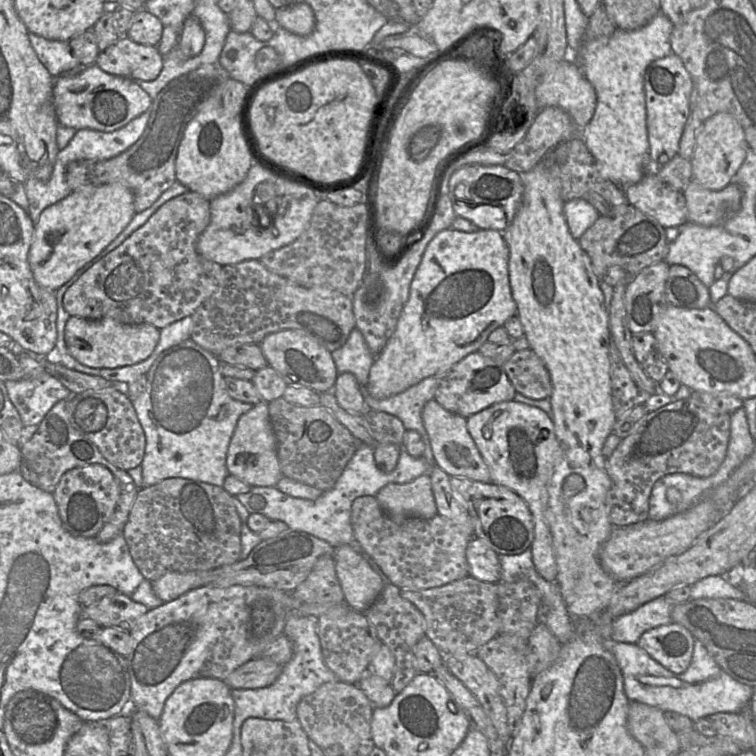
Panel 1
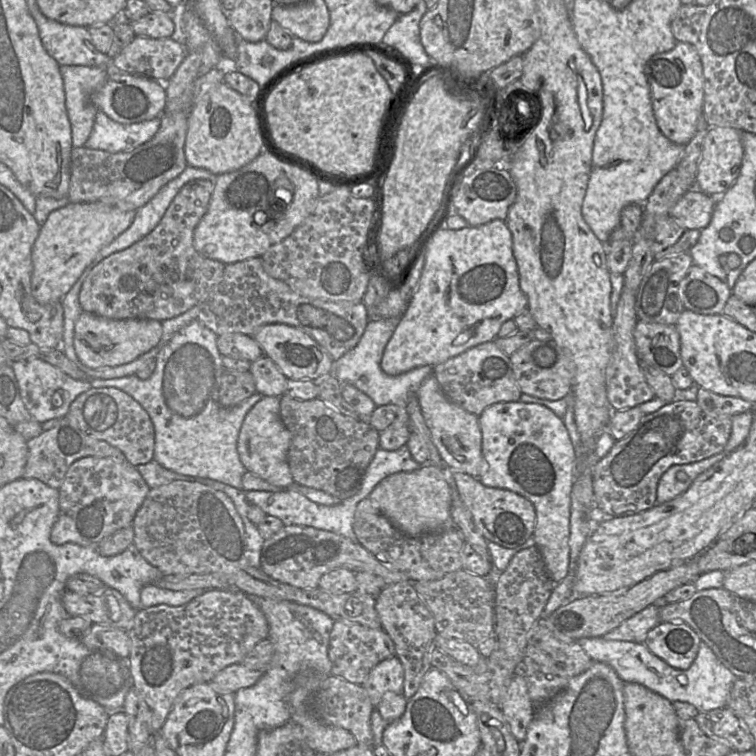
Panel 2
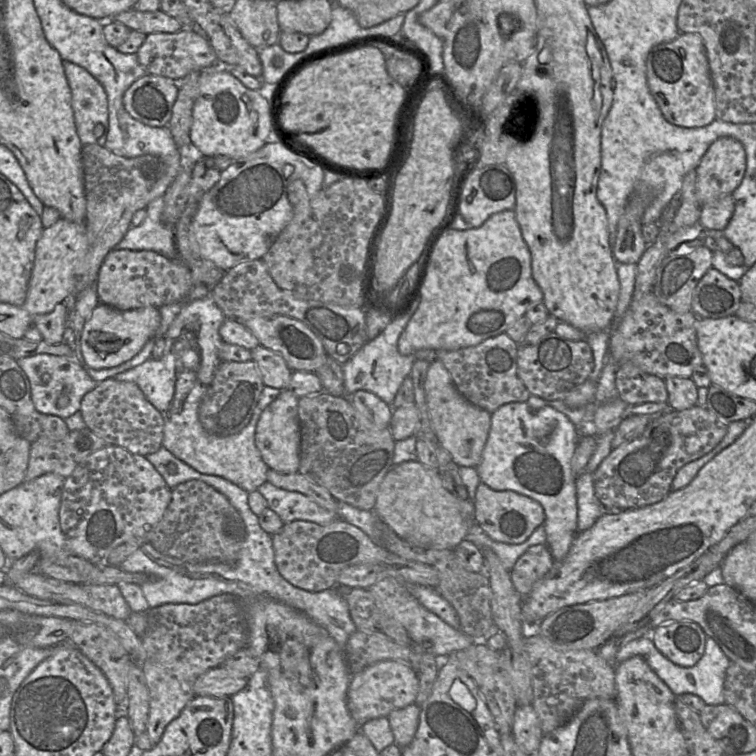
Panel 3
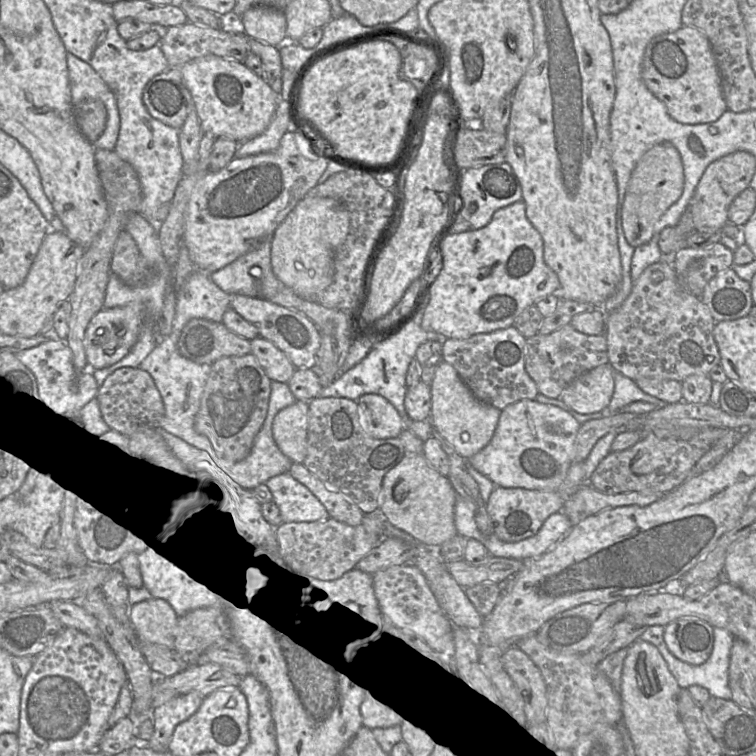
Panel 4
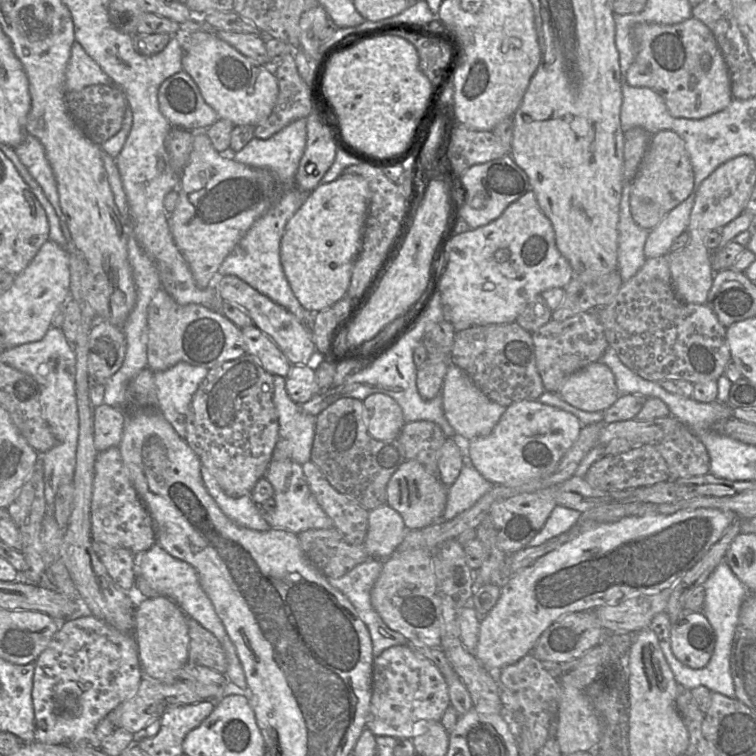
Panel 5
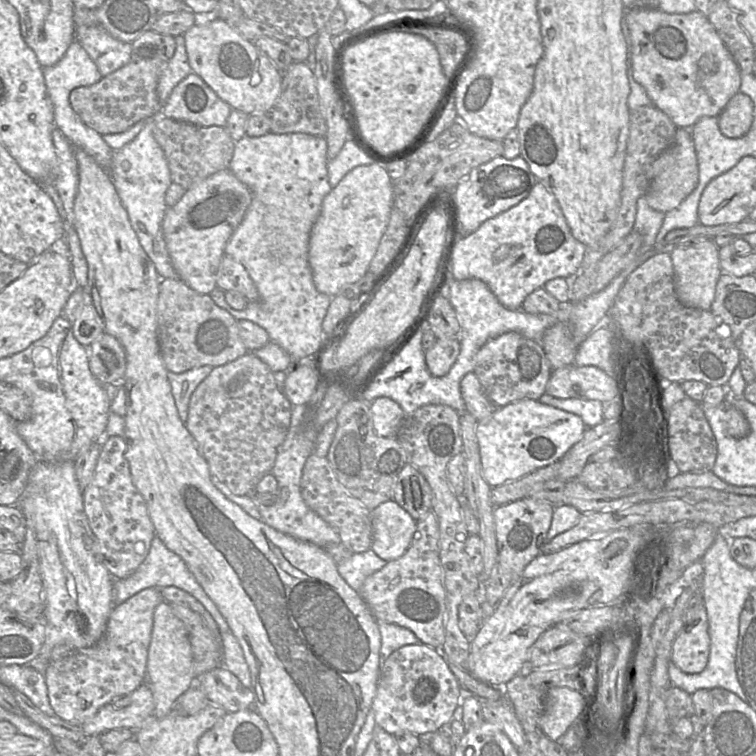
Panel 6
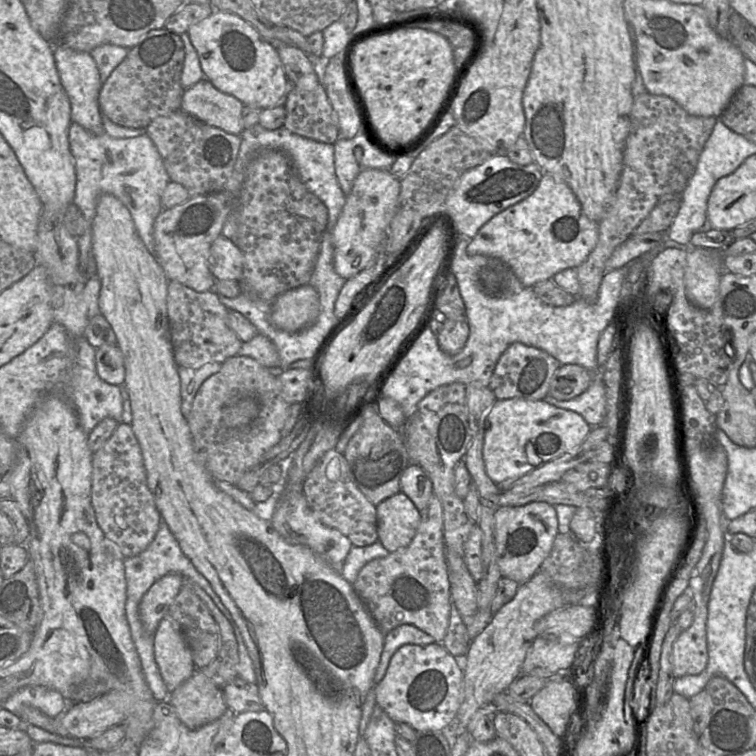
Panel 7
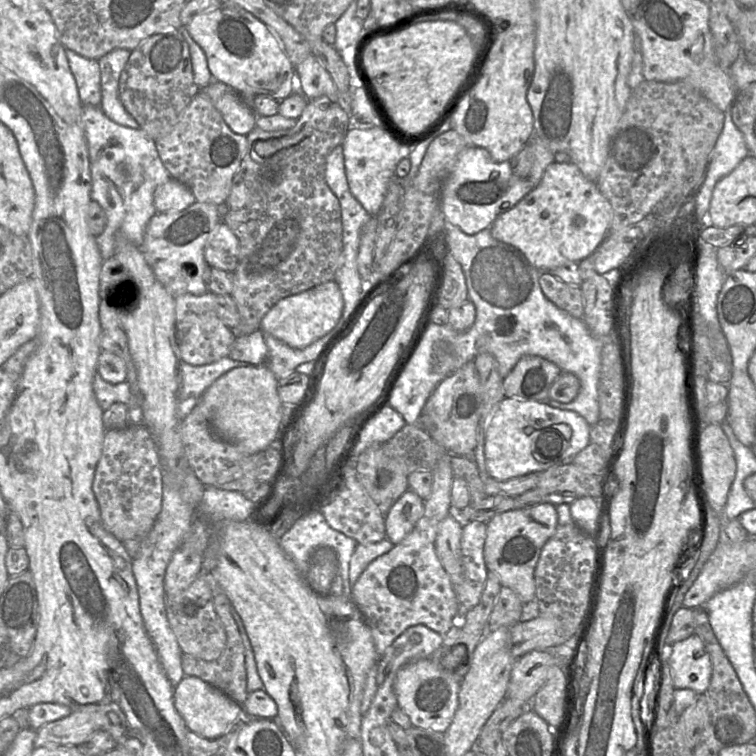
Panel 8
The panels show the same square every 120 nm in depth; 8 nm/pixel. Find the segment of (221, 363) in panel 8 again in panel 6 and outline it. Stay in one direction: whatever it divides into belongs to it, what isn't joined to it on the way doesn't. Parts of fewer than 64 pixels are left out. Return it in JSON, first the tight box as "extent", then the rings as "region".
{"extent":[168,366,213,423],"region":[[[201,366],[182,373],[168,371],[168,380],[179,418],[186,423],[190,398],[197,386],[210,374],[213,367]]]}

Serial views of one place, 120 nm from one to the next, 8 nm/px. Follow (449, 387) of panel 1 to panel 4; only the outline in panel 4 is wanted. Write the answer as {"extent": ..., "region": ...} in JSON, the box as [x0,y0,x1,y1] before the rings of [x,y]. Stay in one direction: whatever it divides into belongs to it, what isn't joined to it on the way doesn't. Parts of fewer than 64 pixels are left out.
{"extent":[442,326,536,410],"region":[[[510,326],[466,339],[448,338],[442,345],[442,359],[457,371],[474,397],[499,410],[522,399],[535,400],[536,384],[525,370],[526,338]]]}

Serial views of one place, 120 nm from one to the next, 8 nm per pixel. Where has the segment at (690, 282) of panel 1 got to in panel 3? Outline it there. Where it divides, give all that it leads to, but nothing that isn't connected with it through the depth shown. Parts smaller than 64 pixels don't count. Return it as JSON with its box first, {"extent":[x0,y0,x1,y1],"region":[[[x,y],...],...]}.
{"extent":[691,267,741,318],"region":[[[711,267],[694,289],[691,311],[698,318],[723,318],[735,315],[741,301],[739,283]]]}

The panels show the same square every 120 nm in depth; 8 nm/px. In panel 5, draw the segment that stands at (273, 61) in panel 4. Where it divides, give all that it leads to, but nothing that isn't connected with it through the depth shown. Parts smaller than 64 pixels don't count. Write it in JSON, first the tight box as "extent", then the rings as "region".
{"extent":[254,54,314,139],"region":[[[294,54],[283,56],[274,75],[278,85],[276,103],[267,119],[255,127],[254,138],[257,139],[268,139],[290,123],[299,119],[306,119],[314,108],[312,86],[311,84],[308,86],[299,75]]]}

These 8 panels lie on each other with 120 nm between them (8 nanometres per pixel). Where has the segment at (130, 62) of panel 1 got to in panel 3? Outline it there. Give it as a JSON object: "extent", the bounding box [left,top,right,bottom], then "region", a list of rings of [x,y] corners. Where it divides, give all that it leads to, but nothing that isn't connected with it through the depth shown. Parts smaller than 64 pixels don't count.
{"extent":[137,27,218,81],"region":[[[184,27],[176,33],[148,34],[138,49],[137,60],[147,74],[181,81],[191,72],[201,71],[218,62],[206,36],[197,27]]]}

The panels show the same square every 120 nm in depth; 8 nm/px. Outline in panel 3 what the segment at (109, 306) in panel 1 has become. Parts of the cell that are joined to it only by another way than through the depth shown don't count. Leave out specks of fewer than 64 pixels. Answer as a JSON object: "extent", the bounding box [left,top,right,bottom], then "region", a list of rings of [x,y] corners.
{"extent":[94,158,225,310],"region":[[[203,158],[194,165],[189,185],[189,197],[181,216],[173,227],[175,235],[175,257],[168,258],[152,250],[128,250],[114,248],[109,252],[99,269],[97,279],[94,283],[100,304],[104,304],[118,310],[131,310],[146,306],[159,308],[167,304],[181,301],[196,285],[204,284],[211,288],[222,278],[225,271],[217,267],[211,261],[205,259],[200,254],[191,229],[193,217],[202,196],[218,182],[220,173],[221,171],[213,165],[213,158]]]}

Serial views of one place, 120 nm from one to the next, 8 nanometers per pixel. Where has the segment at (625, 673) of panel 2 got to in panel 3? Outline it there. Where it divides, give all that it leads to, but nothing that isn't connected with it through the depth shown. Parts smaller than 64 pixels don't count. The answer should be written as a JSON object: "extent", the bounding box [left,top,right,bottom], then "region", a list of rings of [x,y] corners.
{"extent":[613,635,730,705],"region":[[[651,635],[632,640],[621,647],[616,654],[613,664],[619,664],[634,656],[642,657],[676,697],[685,693],[692,693],[702,698],[706,705],[725,703],[724,680],[730,660],[713,639],[707,638],[703,656],[692,667],[681,667],[671,662],[655,647]]]}

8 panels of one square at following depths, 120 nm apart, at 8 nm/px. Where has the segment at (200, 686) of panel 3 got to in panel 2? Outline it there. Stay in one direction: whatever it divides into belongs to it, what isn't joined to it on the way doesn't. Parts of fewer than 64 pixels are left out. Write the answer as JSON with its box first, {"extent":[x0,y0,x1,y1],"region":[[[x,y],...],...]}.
{"extent":[209,663,263,694],"region":[[[235,663],[221,670],[209,683],[217,692],[235,694],[240,689],[253,686],[263,673]]]}

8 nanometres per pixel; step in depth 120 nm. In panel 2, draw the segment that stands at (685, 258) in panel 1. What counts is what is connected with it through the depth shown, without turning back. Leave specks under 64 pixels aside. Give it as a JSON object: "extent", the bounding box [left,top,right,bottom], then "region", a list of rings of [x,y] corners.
{"extent":[689,208,734,281],"region":[[[714,208],[709,224],[701,230],[698,242],[689,250],[689,254],[693,265],[725,281],[727,273],[720,265],[718,257],[733,252],[726,251],[725,245],[728,239],[734,238],[734,232],[727,226],[715,229],[719,219],[723,218],[720,216],[721,208]]]}

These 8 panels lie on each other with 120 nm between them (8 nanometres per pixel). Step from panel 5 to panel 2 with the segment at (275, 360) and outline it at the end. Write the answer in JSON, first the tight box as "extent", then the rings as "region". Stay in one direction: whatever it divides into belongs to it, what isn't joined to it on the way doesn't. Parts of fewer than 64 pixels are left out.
{"extent":[250,355,288,397],"region":[[[262,355],[252,362],[250,372],[254,378],[256,392],[262,396],[281,397],[285,394],[288,379],[268,356]]]}

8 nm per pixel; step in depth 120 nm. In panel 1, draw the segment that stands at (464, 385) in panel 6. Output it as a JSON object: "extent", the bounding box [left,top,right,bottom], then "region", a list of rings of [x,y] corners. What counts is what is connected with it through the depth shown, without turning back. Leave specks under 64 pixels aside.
{"extent":[422,399,491,483],"region":[[[434,399],[424,405],[422,422],[429,438],[435,464],[449,476],[491,483],[489,468],[467,430],[466,419],[447,411]]]}

